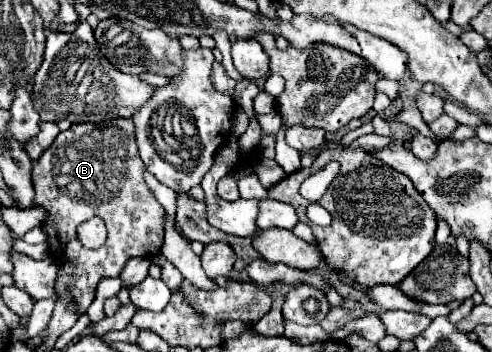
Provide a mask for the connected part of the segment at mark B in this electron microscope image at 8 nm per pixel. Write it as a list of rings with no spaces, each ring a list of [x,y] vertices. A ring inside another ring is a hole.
[[[122,117],[102,123],[74,123],[68,131],[62,131],[54,139],[54,145],[50,145],[50,149],[36,161],[32,169],[36,191],[34,201],[48,211],[44,229],[48,233],[50,255],[62,261],[62,273],[58,273],[58,291],[64,293],[66,285],[70,285],[74,301],[82,305],[82,313],[92,303],[96,285],[102,279],[118,277],[124,271],[126,261],[132,257],[158,255],[164,243],[164,209],[148,189],[144,173],[146,167],[138,155],[134,121]],[[118,171],[134,173],[134,191],[126,177],[118,175]],[[94,215],[104,219],[108,237],[102,247],[86,249],[78,241],[76,229]]]

